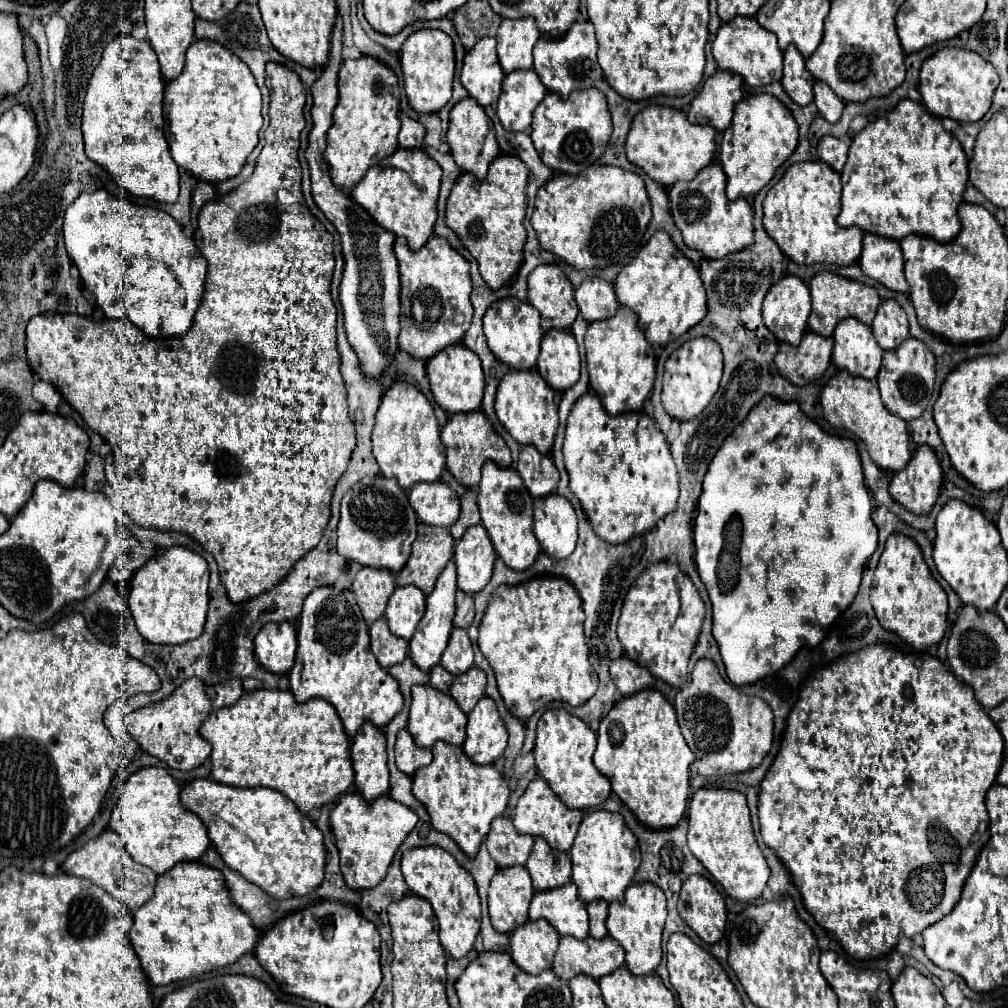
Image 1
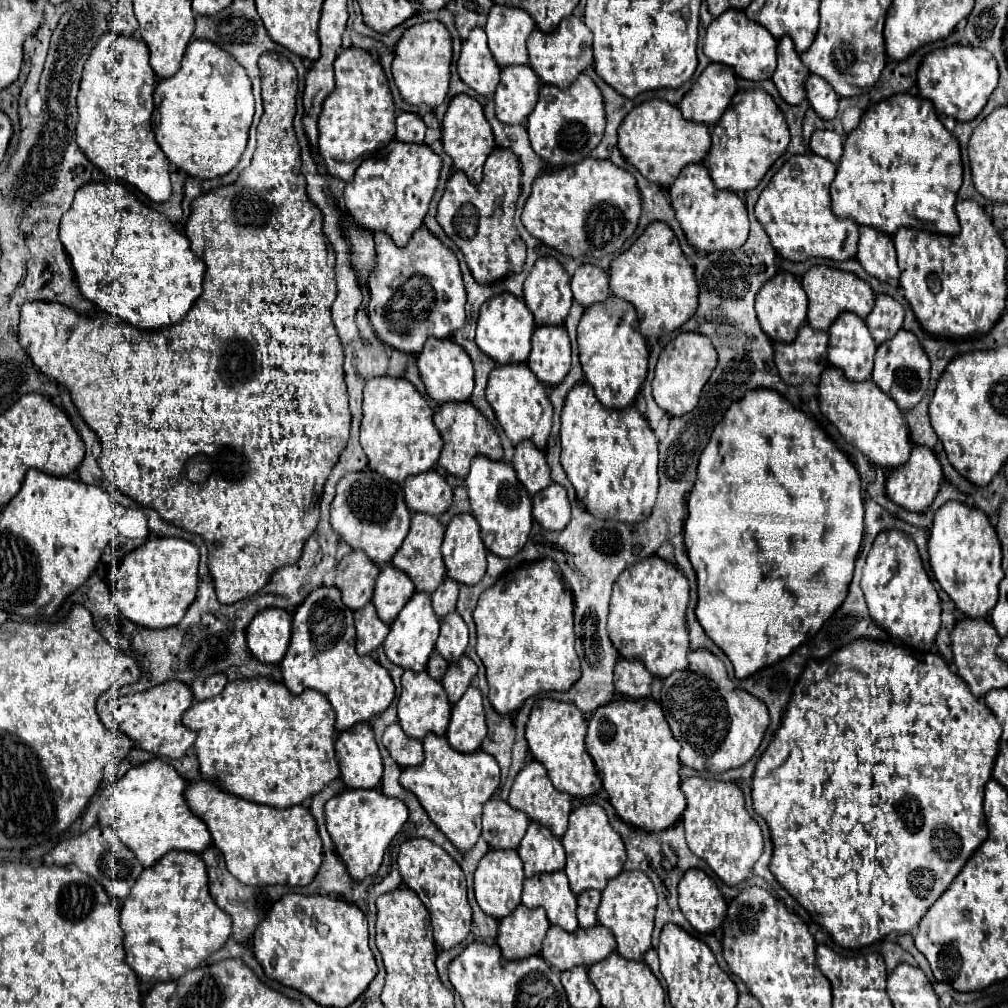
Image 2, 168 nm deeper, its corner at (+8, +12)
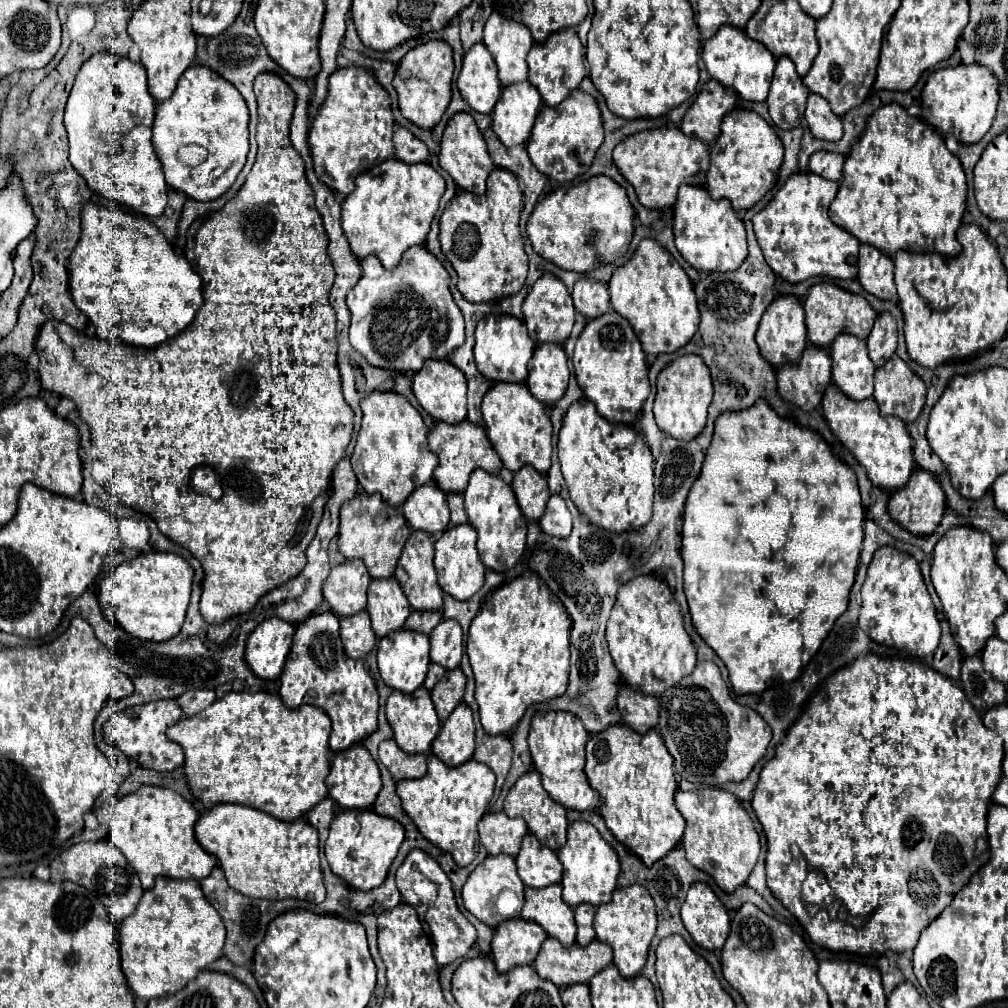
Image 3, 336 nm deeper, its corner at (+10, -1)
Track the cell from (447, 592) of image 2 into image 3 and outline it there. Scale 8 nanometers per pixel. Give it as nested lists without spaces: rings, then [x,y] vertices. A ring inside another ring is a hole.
[[[412,610],[412,614],[404,622],[404,630],[430,634],[440,620],[442,620],[442,612],[418,612],[418,610]]]

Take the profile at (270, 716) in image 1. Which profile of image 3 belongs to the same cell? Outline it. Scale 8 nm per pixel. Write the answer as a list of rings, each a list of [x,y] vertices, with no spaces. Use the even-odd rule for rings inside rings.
[[[231,691],[210,704],[204,712],[178,720],[166,734],[172,742],[182,746],[186,756],[184,774],[188,778],[188,786],[204,808],[212,808],[216,804],[244,804],[268,812],[280,820],[296,820],[328,796],[326,776],[330,772],[330,718],[316,706],[292,710],[286,708],[278,696],[264,691]]]

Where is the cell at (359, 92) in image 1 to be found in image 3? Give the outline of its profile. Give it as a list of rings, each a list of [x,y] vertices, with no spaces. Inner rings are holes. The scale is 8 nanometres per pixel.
[[[358,66],[338,68],[328,78],[328,94],[308,130],[308,146],[318,178],[328,188],[350,194],[352,176],[394,156],[394,118],[388,92],[378,84],[372,72]]]

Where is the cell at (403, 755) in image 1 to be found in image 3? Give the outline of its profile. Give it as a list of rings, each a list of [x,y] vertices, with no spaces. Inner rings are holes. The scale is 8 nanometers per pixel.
[[[394,740],[380,744],[380,762],[390,770],[392,778],[422,778],[426,774],[426,754],[404,754]]]

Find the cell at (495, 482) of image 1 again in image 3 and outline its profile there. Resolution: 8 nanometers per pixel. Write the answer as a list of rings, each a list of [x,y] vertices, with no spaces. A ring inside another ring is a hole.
[[[476,468],[464,492],[464,508],[468,514],[468,522],[478,532],[476,548],[478,548],[480,560],[490,570],[496,570],[496,572],[510,570],[518,562],[526,546],[526,524],[522,524],[522,512],[512,488],[500,476],[492,476]]]

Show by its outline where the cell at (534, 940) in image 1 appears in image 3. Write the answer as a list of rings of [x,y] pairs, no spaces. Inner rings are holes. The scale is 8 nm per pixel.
[[[524,918],[502,922],[492,938],[492,958],[498,972],[508,972],[512,966],[534,964],[542,942],[548,938],[542,926]]]

